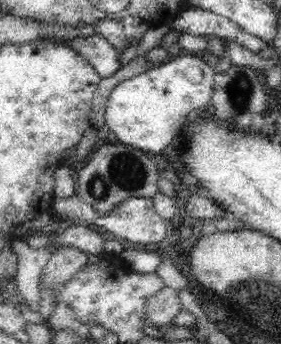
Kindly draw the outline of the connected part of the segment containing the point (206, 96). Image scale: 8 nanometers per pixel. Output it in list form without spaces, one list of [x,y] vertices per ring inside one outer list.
[[[199,54],[172,55],[163,64],[152,65],[146,72],[120,82],[112,89],[105,123],[116,134],[117,143],[128,144],[148,154],[162,153],[182,134],[190,115],[209,111],[215,72]]]

